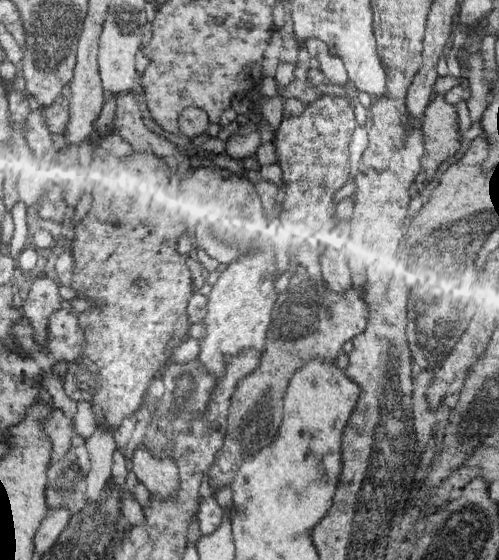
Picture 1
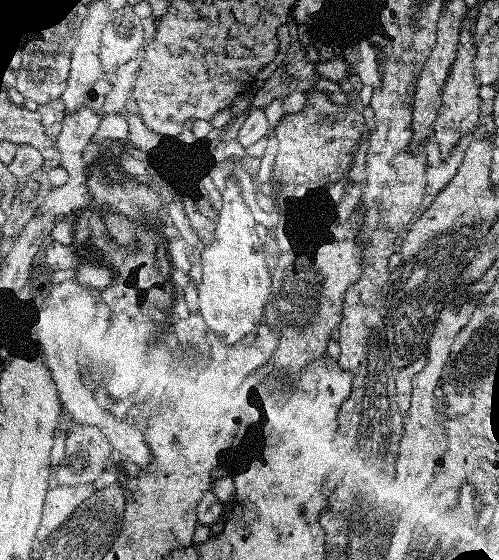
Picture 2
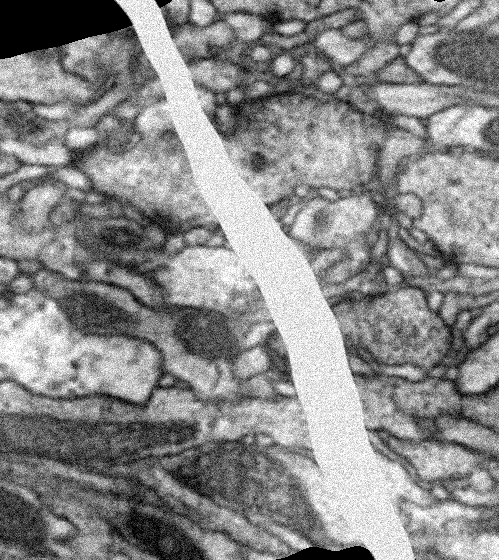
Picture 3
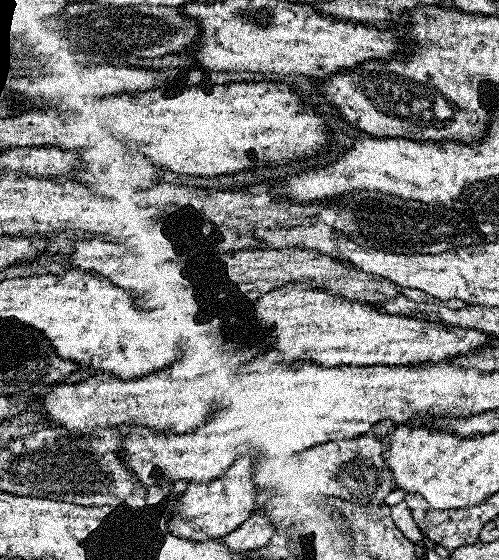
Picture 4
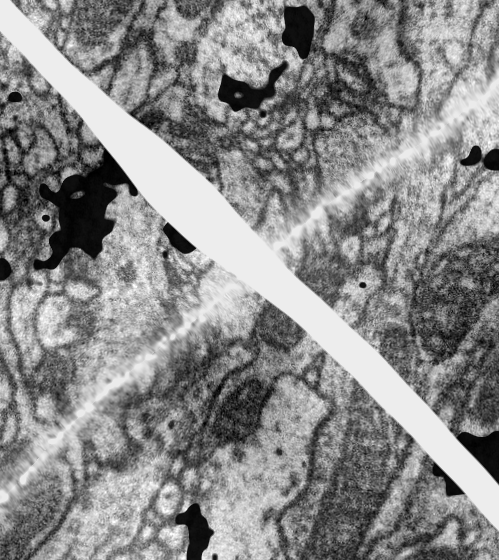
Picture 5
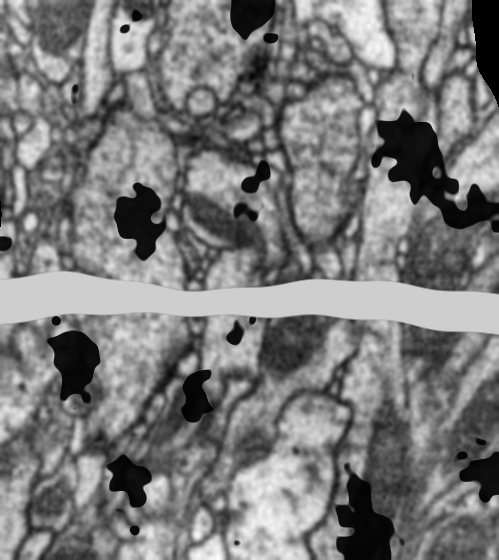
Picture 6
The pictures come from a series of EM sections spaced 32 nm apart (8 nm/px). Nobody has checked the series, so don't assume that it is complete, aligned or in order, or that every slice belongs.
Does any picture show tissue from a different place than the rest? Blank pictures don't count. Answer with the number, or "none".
4

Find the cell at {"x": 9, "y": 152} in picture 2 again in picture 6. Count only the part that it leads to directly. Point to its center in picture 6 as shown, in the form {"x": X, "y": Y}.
{"x": 22, "y": 123}

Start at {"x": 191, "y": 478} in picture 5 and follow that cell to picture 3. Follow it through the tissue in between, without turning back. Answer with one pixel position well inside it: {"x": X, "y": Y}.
{"x": 22, "y": 284}

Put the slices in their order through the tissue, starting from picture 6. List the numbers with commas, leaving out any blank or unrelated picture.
6, 1, 3, 5, 2

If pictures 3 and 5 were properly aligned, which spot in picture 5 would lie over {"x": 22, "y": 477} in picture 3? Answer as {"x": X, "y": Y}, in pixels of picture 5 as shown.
{"x": 388, "y": 548}

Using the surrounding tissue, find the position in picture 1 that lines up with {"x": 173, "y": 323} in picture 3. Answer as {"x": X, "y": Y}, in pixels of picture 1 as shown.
{"x": 285, "y": 338}

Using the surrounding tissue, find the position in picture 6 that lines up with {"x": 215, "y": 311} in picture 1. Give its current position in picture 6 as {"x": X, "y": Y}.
{"x": 211, "y": 324}

